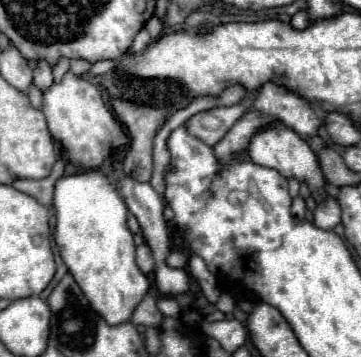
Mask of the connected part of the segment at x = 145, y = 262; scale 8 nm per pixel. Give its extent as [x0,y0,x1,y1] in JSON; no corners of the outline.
[136,243,154,273]

